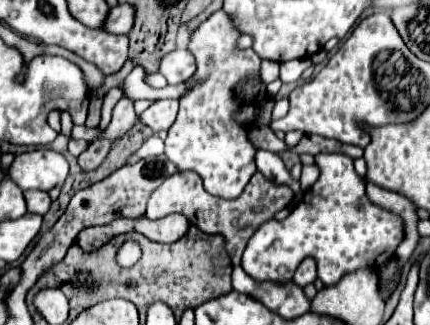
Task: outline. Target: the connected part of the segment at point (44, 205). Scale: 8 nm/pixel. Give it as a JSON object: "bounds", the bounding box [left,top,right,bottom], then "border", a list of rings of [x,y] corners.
{"bounds":[24,191,52,215],"border":[[[24,191],[24,199],[26,199],[26,205],[28,205],[28,211],[40,213],[40,215],[44,215],[50,209],[50,203],[52,203],[48,193],[42,193],[42,191]]]}

